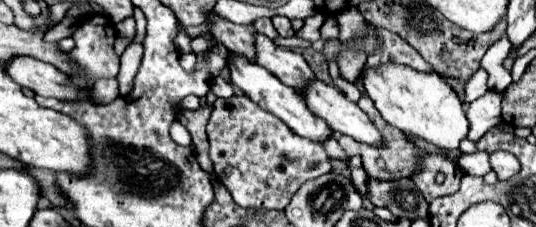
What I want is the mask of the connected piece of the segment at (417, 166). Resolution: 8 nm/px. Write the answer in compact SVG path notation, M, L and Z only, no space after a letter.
M361 96L359 98L359 102L357 102L357 106L369 116L369 120L377 126L377 130L381 132L381 136L383 136L383 146L373 147L371 144L359 144L357 140L353 140L351 136L341 136L339 138L339 144L341 144L341 148L345 150L345 154L351 158L351 156L361 156L361 160L363 160L363 170L371 176L371 178L375 178L375 180L399 180L399 178L411 178L411 176L415 176L415 174L419 174L421 172L421 166L423 166L423 162L419 160L419 156L423 154L423 148L419 150L411 140L407 140L407 136L403 134L403 132L399 132L399 130L395 130L395 128L391 128L381 116L379 116L379 110L375 108L375 104L373 104L373 100L369 98L369 96Z

